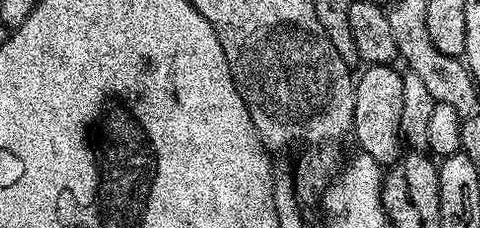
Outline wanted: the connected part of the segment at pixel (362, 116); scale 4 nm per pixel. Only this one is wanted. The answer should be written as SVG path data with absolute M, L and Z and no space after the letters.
M365 65L364 71L358 74L354 85L356 88L356 103L352 117L352 134L359 149L370 156L381 168L393 166L402 153L400 125L402 124L402 84L404 74L396 71L395 65L370 66Z

